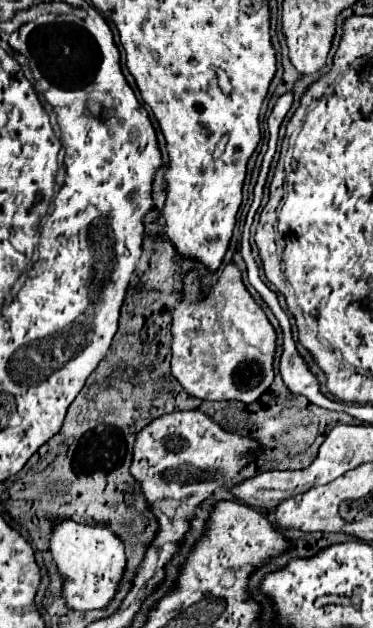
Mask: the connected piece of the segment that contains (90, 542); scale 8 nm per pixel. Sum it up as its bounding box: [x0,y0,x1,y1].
[50,520,126,610]

